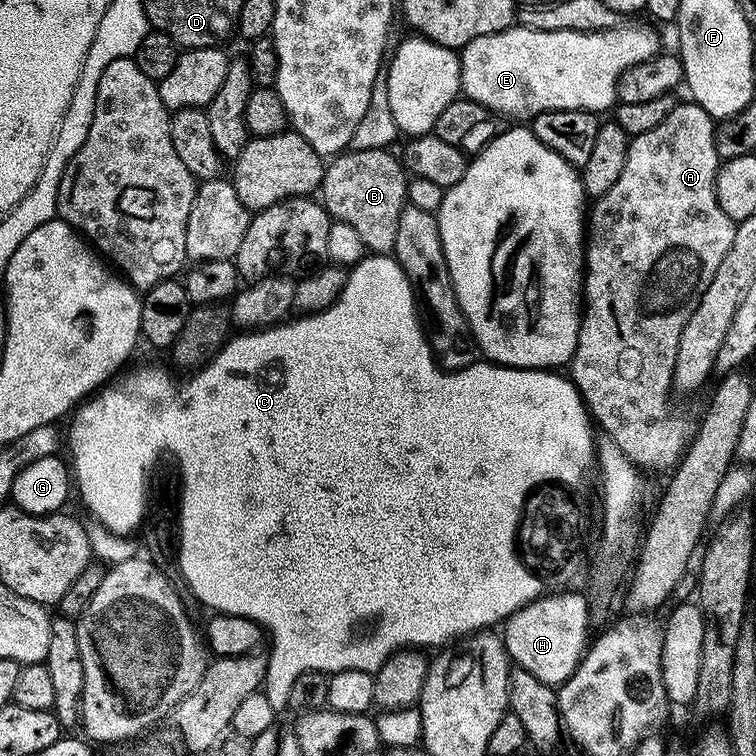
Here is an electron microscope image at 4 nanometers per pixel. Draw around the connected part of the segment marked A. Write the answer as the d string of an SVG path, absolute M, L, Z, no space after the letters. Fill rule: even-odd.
M694 102L677 103L666 118L659 122L654 129L631 137L628 141L628 153L626 154L626 166L622 170L618 182L606 190L606 194L595 197L593 206L590 208L590 215L586 220L586 267L584 269L584 298L582 301L582 315L580 318L580 329L578 330L578 346L574 350L570 361L570 379L580 392L584 405L588 408L591 419L598 425L599 431L605 436L609 436L622 450L622 454L636 465L637 469L649 468L652 472L664 472L675 469L680 459L684 456L684 451L688 449L688 441L693 435L694 428L687 424L680 416L668 416L668 411L672 408L672 396L674 389L672 375L674 374L675 359L678 355L679 338L682 330L687 324L687 320L694 314L695 307L698 306L702 294L710 285L710 280L717 273L718 266L725 258L726 252L730 250L731 243L734 242L737 221L726 218L722 206L718 206L716 197L716 175L721 166L721 158L716 149L716 124L702 106Z

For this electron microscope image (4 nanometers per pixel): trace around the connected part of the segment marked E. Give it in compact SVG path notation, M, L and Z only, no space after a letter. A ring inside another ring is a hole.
M513 26L502 30L498 34L486 34L482 38L474 38L474 42L467 44L459 53L461 66L460 87L463 95L469 100L486 106L491 112L497 113L504 118L507 118L507 116L525 116L525 118L531 118L537 116L540 112L549 112L550 110L582 110L583 112L603 113L603 108L609 107L611 109L617 103L616 84L620 81L621 74L626 70L630 70L630 66L634 66L638 62L646 62L651 56L657 55L662 48L660 36L654 29L624 27L617 26L610 30L602 30L601 32L571 32L570 30L535 32L523 26Z

